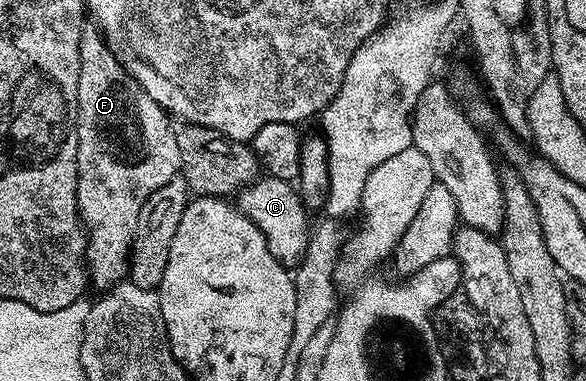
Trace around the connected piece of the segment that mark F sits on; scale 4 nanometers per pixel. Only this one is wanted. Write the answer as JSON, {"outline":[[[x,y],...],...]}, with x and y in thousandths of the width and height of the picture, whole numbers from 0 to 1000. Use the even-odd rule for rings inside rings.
{"outline":[[[145,66],[138,73],[138,105],[135,108],[135,244],[131,247],[131,556],[138,564],[138,583],[148,609],[145,643],[145,698],[152,717],[152,743],[167,753],[167,766],[188,764],[198,743],[208,740],[220,719],[220,661],[227,656],[227,614],[237,591],[237,549],[265,507],[265,496],[278,496],[285,475],[304,467],[309,444],[309,404],[302,378],[302,349],[290,304],[276,281],[259,260],[253,244],[230,213],[230,202],[220,197],[220,186],[189,139],[189,129],[179,115],[179,100],[164,68]]]}

